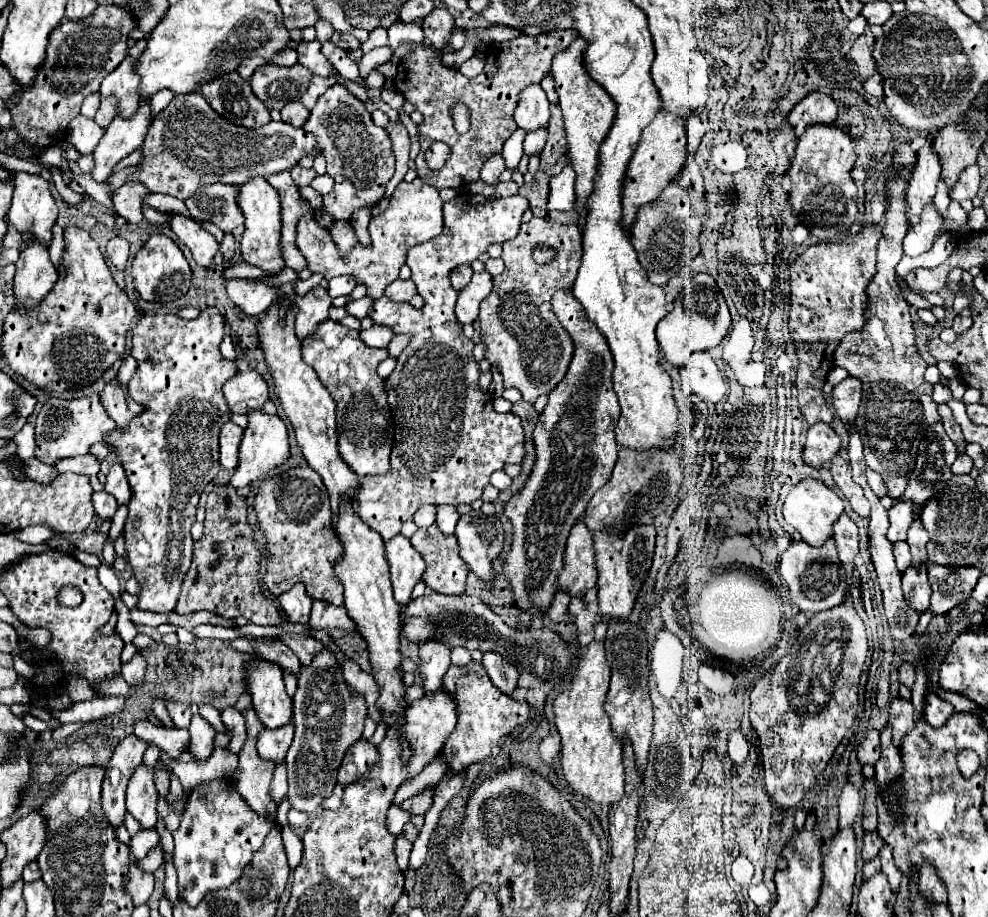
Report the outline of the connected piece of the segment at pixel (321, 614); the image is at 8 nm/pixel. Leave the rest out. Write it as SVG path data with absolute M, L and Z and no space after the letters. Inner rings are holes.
M314 600L312 616L310 616L310 622L308 624L314 630L334 630L334 628L354 630L356 628L356 624L352 622L352 618L344 610L344 606L336 608L336 606L330 606L324 600Z

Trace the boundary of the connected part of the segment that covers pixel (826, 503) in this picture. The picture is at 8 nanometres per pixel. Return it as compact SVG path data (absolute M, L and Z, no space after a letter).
M806 478L798 482L790 490L784 502L786 522L792 524L802 534L802 540L806 540L810 546L820 546L832 536L832 524L842 512L844 512L844 502L822 480L814 480L814 478Z

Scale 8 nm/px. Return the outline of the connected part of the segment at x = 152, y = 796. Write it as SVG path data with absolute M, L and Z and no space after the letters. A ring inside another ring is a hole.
M140 764L132 774L126 790L126 810L146 828L156 826L156 784L154 784L154 768Z

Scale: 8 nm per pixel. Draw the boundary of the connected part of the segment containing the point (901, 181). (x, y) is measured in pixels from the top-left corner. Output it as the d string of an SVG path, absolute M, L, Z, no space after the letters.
M910 144L898 146L894 152L894 164L886 178L886 224L878 242L878 272L868 286L866 324L864 330L844 336L844 340L834 352L834 364L848 370L850 376L862 382L862 402L856 418L856 430L864 444L864 458L868 468L876 470L884 478L888 494L892 498L900 498L906 488L908 474L914 468L912 448L920 444L930 424L942 420L938 414L938 404L932 400L932 384L924 380L924 370L928 364L916 348L910 306L896 284L894 272L896 264L902 258L902 238L910 228L904 218L908 210L904 202L904 190L908 186L914 164L916 154L912 152Z

